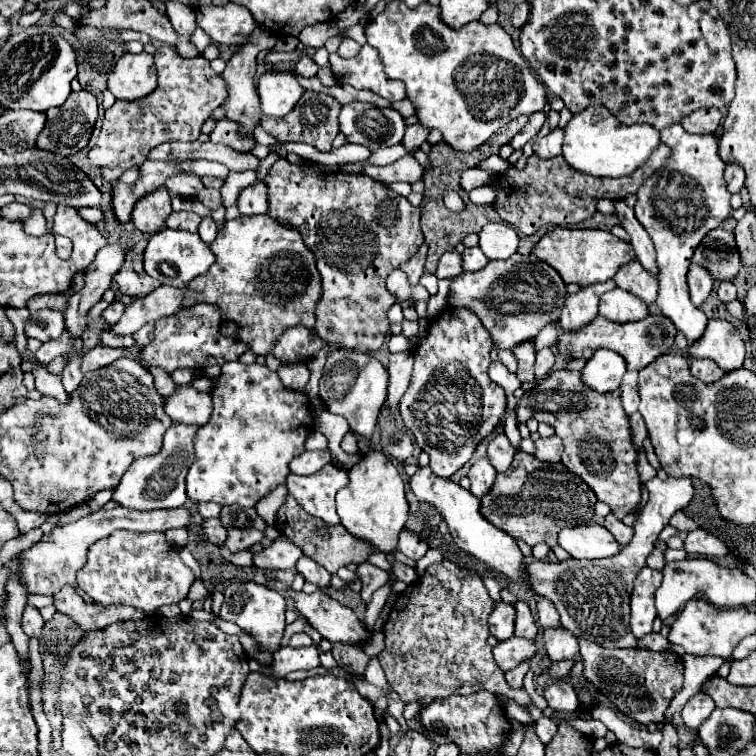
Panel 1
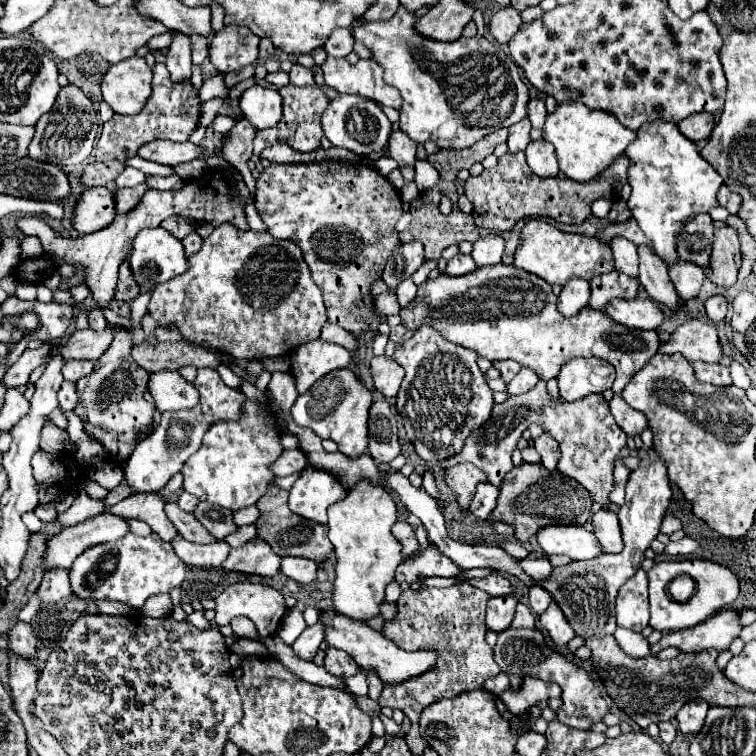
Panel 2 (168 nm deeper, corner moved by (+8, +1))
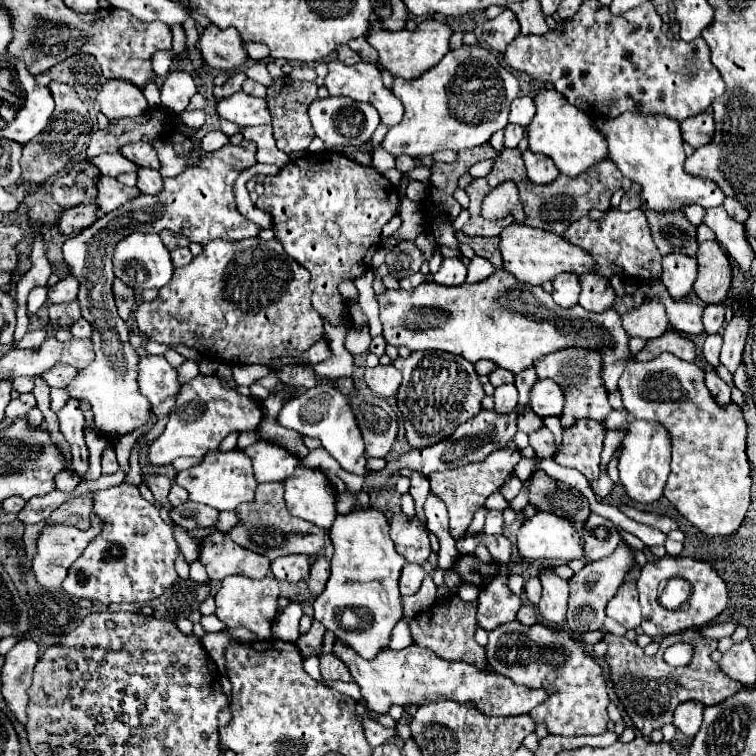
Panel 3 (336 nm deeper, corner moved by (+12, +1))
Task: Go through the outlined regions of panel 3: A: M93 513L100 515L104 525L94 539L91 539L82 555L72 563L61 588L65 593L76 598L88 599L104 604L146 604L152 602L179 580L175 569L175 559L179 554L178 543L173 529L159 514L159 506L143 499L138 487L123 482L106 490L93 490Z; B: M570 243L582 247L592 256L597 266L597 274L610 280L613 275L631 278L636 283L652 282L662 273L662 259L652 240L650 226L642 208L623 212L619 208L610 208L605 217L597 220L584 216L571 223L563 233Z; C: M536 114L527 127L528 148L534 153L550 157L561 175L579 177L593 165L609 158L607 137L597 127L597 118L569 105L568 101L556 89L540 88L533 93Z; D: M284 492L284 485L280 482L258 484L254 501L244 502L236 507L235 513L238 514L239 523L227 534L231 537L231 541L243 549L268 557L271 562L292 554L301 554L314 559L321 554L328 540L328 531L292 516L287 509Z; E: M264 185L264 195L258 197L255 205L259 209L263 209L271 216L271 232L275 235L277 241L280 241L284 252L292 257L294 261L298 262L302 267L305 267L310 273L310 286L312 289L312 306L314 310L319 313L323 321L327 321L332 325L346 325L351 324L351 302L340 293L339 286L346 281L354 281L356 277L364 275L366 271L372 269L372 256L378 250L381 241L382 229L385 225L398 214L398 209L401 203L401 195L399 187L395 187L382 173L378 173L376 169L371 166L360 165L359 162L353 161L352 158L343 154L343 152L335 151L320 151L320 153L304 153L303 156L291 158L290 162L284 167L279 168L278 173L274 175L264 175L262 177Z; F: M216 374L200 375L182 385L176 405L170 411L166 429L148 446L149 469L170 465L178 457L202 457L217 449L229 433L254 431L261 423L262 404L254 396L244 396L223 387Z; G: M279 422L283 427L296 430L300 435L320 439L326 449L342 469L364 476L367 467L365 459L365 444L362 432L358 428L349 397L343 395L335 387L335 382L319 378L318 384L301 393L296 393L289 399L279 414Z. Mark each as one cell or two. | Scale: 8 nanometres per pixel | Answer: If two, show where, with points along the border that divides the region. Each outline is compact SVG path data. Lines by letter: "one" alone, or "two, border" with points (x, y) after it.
A: one
B: one
C: one
D: one
E: one
F: one
G: one

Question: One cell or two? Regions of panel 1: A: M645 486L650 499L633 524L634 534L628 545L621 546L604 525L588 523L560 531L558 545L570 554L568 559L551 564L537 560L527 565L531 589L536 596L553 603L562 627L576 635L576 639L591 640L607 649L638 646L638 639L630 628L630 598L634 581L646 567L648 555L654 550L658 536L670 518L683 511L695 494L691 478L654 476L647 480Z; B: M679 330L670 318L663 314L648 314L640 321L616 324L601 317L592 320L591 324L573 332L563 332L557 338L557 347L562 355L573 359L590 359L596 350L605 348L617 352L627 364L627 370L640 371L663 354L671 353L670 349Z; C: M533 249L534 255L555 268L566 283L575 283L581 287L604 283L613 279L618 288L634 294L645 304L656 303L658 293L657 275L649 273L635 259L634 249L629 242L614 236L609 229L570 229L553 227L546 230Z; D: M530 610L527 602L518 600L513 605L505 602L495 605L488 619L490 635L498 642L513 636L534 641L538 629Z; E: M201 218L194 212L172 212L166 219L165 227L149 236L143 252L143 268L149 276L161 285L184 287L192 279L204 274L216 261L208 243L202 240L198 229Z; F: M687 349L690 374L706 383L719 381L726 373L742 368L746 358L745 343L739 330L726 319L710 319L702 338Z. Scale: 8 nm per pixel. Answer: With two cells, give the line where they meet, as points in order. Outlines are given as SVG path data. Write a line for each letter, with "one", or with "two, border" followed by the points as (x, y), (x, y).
A: two, border (622, 546), (615, 555), (609, 557), (593, 559), (570, 557)
B: one
C: two, border (635, 259), (624, 263), (617, 270), (613, 278)
D: two, border (513, 605), (513, 633), (515, 635)
E: two, border (165, 227), (185, 229), (197, 233)
F: two, border (689, 357), (712, 359), (726, 372)

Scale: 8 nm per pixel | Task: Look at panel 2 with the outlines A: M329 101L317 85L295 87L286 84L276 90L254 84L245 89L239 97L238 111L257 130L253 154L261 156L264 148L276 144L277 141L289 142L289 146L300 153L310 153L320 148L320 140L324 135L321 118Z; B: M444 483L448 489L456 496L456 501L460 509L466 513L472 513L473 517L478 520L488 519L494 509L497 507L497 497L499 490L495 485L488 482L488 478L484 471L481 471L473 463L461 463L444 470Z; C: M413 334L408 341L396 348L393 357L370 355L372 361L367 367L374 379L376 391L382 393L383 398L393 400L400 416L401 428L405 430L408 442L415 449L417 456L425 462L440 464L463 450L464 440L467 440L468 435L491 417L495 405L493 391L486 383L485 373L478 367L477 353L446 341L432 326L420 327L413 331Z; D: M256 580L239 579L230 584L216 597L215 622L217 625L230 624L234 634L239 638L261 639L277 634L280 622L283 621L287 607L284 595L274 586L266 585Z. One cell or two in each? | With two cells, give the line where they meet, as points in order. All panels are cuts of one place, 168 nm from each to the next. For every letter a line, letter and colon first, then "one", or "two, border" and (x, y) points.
A: two, border (277, 90), (281, 99), (282, 115), (273, 127), (257, 130)
B: two, border (487, 482), (481, 482), (475, 487), (475, 492), (468, 506), (469, 510)
C: two, border (393, 357), (403, 369), (404, 376), (396, 396), (392, 399)
D: two, border (230, 623), (236, 616), (245, 616), (254, 625), (256, 632), (261, 637)

